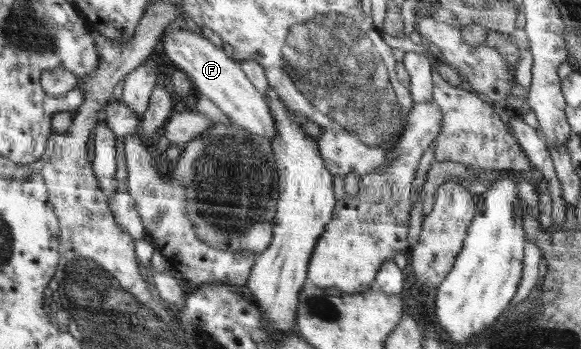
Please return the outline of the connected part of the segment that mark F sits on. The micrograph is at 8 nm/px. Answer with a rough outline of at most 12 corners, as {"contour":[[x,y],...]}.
{"contour":[[176,24],[160,53],[232,123],[270,141],[266,95],[208,38]]}

